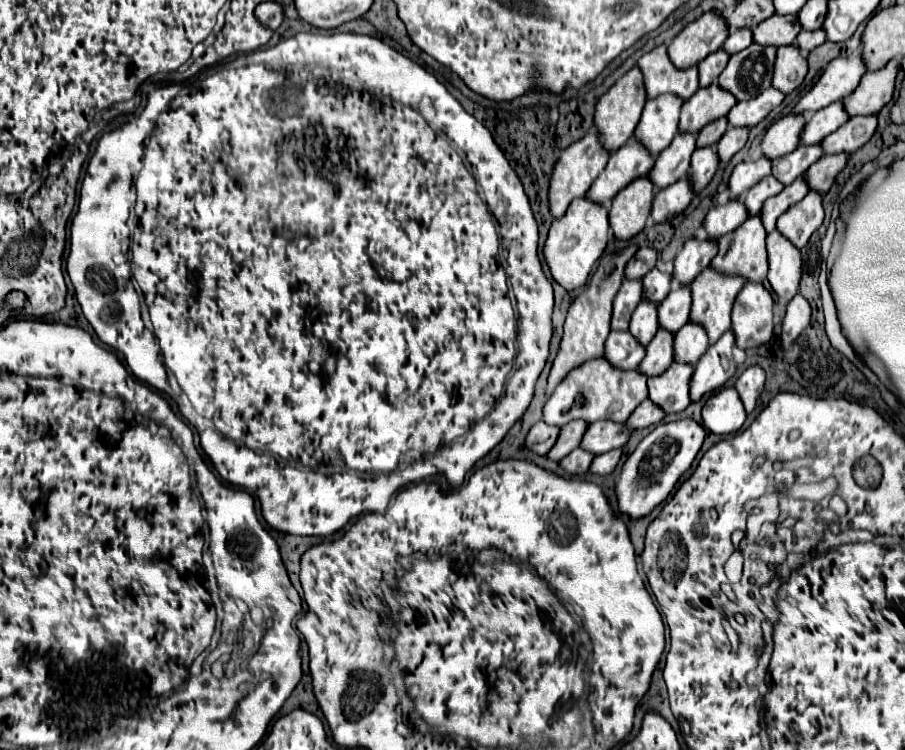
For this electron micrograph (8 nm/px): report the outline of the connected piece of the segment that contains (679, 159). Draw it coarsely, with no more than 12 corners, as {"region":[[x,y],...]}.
{"region":[[676,134],[648,174],[660,190],[690,170],[696,134]]}

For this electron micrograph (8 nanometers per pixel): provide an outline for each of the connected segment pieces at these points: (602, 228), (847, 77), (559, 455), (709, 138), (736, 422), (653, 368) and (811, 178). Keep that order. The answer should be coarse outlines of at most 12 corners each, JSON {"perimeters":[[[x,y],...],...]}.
{"perimeters":[[[576,198],[544,256],[566,290],[586,284],[610,232],[608,206]],[[862,54],[834,58],[794,112],[846,98],[868,72]],[[586,420],[562,426],[548,458],[560,462],[582,442]],[[728,118],[710,122],[698,134],[698,148],[716,146]],[[736,388],[714,392],[702,422],[714,434],[738,432],[746,410]],[[658,330],[640,372],[662,374],[674,362],[674,334]],[[826,154],[806,172],[810,188],[828,192],[850,154]]]}

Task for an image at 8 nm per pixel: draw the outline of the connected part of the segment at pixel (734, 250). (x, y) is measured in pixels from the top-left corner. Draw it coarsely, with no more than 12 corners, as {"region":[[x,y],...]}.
{"region":[[760,214],[718,240],[710,266],[752,282],[766,278]]}

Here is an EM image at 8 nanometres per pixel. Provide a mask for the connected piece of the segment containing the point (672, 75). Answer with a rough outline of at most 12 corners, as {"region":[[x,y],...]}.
{"region":[[668,46],[646,52],[648,98],[678,94],[688,100],[698,90],[698,66],[680,70],[668,58]]}

